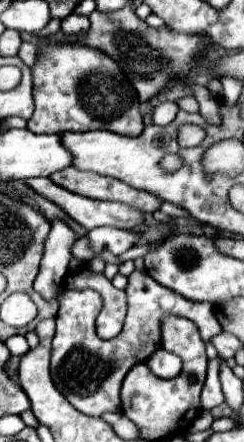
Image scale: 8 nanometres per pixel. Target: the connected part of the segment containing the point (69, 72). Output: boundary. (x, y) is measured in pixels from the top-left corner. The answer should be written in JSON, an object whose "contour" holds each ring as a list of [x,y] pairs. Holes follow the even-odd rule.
{"contour":[[[22,35],[24,41],[36,45],[38,55],[32,67],[36,111],[28,119],[28,129],[34,133],[66,133],[108,129],[120,135],[140,135],[144,129],[138,109],[138,95],[124,77],[120,65],[100,49],[80,43],[52,43],[46,37]],[[100,111],[122,111],[122,115],[102,121]]]}

